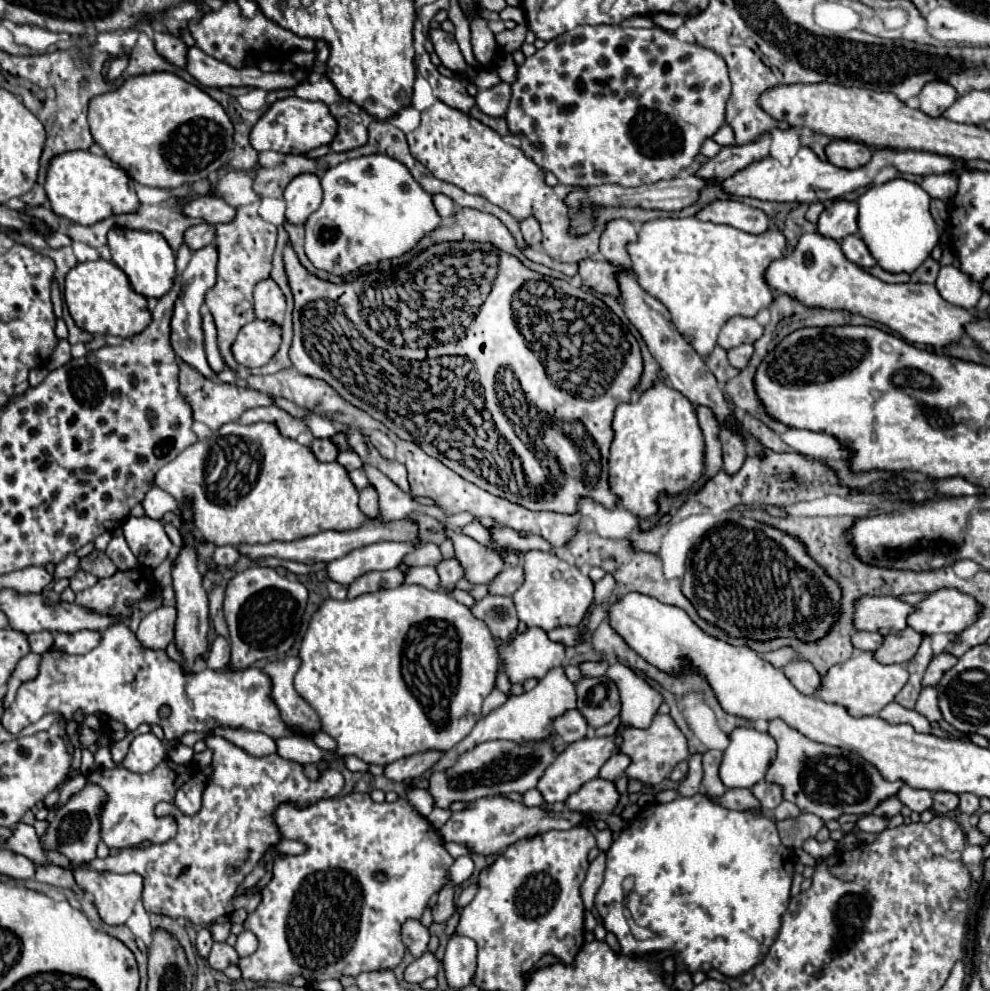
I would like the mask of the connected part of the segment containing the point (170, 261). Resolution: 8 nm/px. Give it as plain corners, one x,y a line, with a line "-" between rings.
112,227
108,231
108,249
112,253
112,261
128,275
136,293
144,297
160,299
172,287
172,277
176,275
174,251
166,243
160,233
152,231
136,231
126,227

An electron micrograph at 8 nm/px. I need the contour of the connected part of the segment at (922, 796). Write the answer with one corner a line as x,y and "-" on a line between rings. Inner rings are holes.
902,785
898,791
898,799
902,801
902,805
910,807
916,813
922,813
932,807
932,793
928,793
926,789
912,789
908,785

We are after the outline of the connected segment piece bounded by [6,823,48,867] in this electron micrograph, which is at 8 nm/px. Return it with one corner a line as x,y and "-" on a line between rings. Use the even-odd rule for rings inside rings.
18,823
12,831
12,837
8,839
6,849
32,859
36,865
42,865
42,867
48,865
48,857
44,855
42,847
40,847
40,841
38,841
34,827
30,827
30,825

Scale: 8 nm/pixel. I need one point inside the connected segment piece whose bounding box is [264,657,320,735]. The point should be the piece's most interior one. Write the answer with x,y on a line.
295,711

